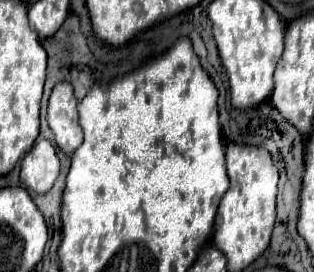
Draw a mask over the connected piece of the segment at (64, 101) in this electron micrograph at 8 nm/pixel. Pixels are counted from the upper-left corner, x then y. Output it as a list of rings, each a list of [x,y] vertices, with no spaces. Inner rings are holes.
[[[61,81],[53,87],[49,97],[49,127],[55,135],[57,147],[73,155],[81,145],[81,127],[79,127],[79,113],[77,113],[77,99],[73,95],[73,87],[67,81]]]

